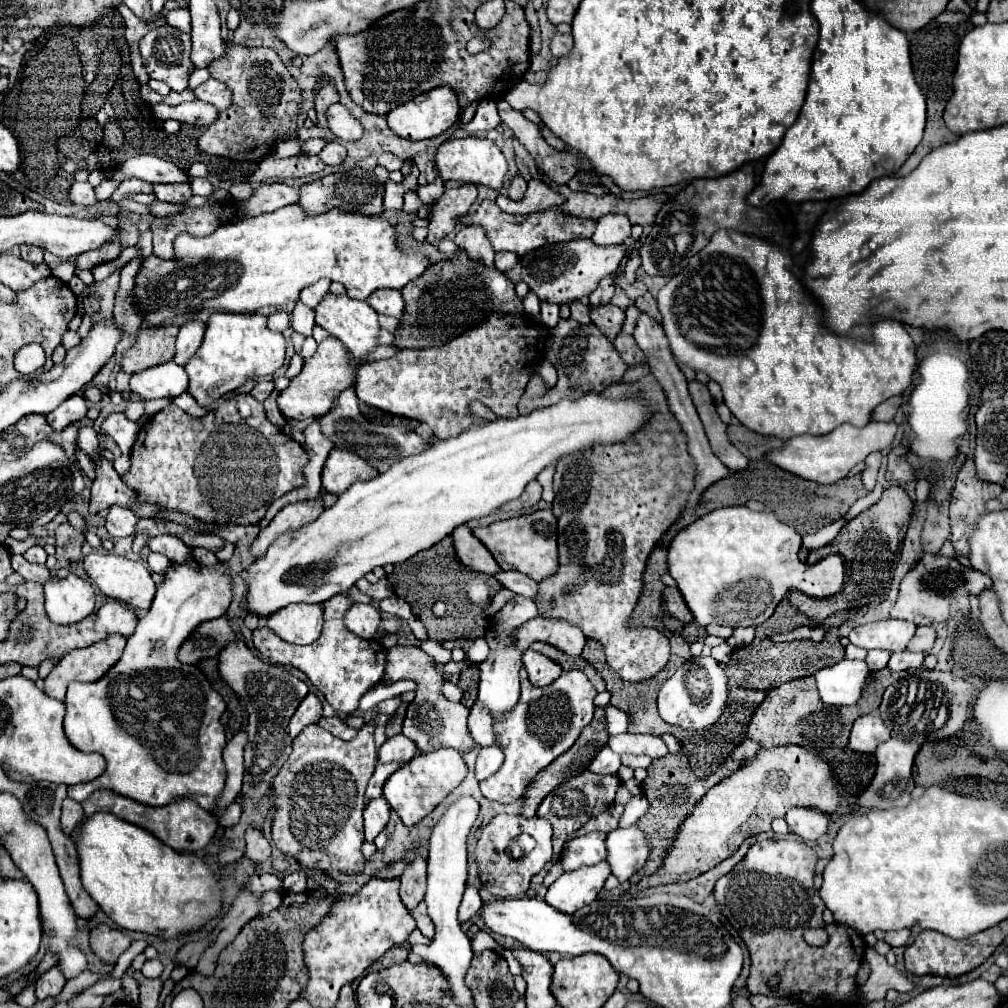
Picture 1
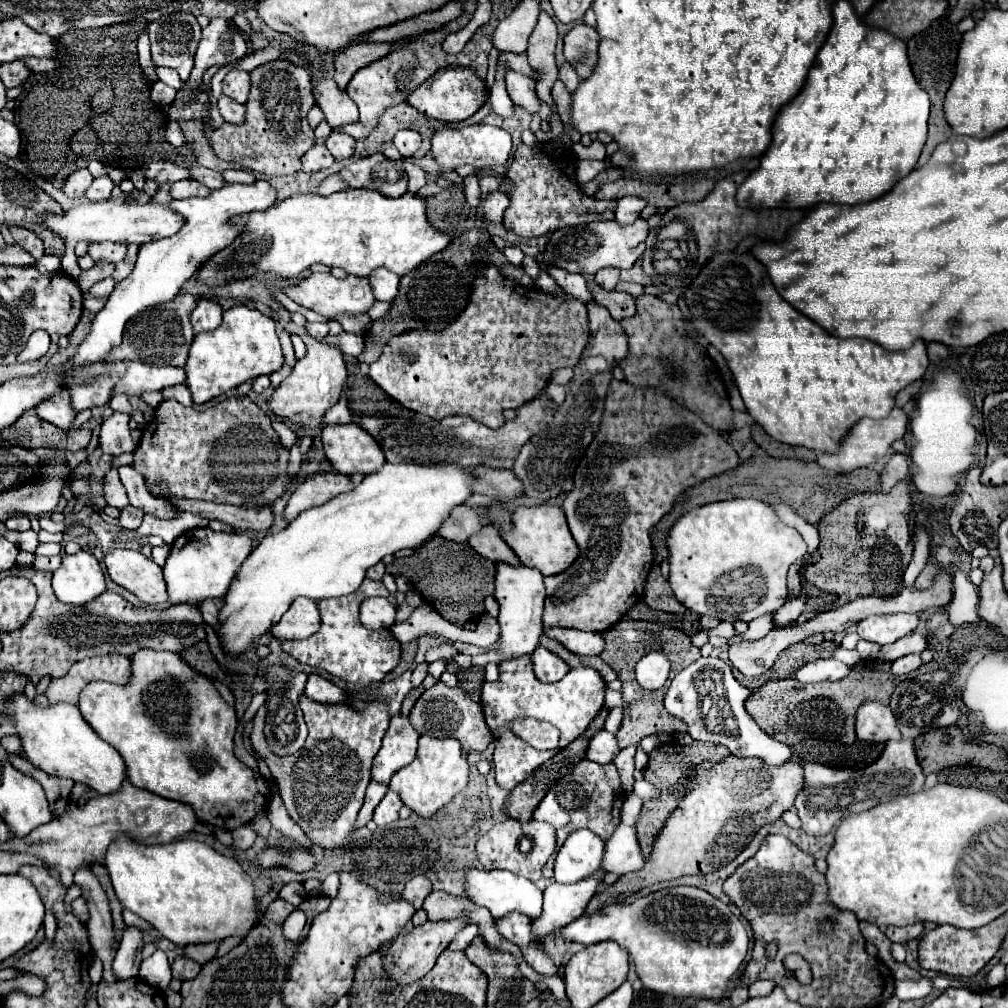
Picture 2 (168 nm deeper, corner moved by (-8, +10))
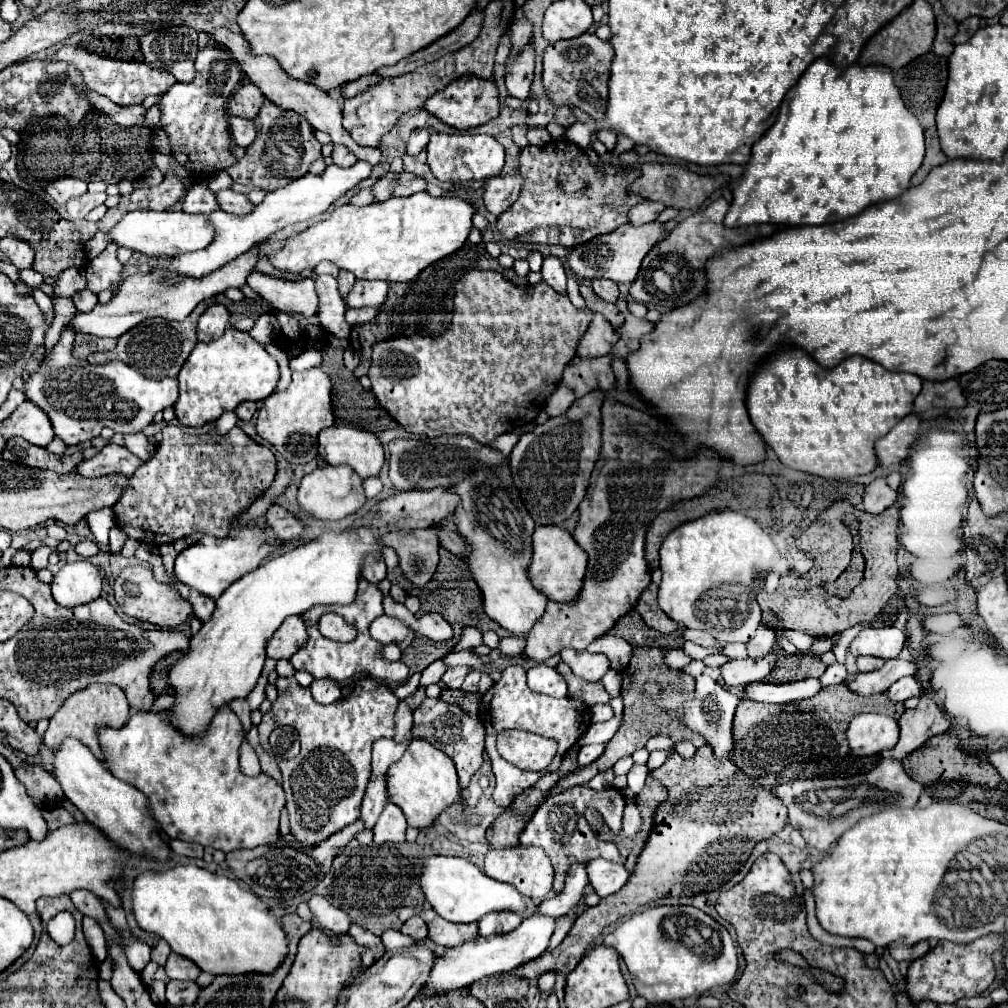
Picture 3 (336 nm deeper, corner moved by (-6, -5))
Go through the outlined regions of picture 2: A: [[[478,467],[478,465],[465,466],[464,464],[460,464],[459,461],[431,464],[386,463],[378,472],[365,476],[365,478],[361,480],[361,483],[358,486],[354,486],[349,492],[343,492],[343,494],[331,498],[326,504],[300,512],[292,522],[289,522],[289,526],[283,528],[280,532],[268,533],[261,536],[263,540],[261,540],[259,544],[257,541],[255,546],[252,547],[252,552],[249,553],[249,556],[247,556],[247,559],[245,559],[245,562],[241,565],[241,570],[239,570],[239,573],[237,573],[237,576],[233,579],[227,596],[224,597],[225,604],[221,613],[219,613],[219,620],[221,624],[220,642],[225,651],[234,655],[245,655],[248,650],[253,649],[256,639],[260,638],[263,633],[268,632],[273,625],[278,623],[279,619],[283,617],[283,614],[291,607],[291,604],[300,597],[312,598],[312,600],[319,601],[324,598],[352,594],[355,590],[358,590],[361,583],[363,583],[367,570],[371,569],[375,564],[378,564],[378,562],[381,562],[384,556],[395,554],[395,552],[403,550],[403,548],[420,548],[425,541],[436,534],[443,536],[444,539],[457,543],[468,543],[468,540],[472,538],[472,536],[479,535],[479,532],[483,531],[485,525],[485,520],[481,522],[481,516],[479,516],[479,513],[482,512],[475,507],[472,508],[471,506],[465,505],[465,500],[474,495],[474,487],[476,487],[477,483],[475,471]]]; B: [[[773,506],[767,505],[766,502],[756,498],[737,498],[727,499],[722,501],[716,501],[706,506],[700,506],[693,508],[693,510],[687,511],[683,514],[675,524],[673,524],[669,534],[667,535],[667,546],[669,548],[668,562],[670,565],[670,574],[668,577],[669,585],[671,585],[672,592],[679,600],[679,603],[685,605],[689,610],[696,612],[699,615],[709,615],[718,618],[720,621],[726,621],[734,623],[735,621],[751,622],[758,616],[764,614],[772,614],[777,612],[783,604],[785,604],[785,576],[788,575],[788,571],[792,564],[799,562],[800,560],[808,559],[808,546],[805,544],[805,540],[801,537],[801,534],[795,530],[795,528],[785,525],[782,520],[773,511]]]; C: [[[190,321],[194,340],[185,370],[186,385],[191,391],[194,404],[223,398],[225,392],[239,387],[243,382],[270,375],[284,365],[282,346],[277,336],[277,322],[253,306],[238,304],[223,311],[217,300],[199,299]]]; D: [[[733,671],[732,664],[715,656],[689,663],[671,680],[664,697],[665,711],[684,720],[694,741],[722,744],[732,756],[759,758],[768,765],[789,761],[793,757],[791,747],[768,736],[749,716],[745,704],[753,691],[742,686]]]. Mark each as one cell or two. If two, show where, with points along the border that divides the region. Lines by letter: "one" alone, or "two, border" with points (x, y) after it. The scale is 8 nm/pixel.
A: two, border (464, 504), (458, 505), (447, 516), (438, 528), (437, 533)
B: one
C: two, border (224, 311), (221, 314), (220, 323), (216, 327), (210, 331), (194, 335)
D: one

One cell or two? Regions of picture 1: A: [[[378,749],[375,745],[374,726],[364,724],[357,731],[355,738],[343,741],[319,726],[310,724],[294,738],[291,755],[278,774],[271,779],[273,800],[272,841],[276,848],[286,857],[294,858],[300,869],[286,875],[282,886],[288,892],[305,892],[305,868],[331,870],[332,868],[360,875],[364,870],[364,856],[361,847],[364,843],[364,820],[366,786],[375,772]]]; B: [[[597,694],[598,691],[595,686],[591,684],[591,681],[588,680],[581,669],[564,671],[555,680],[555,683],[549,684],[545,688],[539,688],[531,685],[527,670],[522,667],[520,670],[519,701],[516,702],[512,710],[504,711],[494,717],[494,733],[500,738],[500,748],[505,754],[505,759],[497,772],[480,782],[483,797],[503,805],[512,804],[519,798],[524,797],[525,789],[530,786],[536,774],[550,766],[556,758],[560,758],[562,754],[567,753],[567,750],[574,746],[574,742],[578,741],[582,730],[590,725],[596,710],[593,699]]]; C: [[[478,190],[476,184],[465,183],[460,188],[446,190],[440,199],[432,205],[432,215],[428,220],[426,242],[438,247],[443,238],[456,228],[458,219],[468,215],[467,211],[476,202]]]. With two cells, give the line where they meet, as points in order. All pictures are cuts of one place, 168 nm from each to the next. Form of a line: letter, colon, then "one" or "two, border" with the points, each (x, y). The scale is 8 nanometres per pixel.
A: one
B: one
C: one

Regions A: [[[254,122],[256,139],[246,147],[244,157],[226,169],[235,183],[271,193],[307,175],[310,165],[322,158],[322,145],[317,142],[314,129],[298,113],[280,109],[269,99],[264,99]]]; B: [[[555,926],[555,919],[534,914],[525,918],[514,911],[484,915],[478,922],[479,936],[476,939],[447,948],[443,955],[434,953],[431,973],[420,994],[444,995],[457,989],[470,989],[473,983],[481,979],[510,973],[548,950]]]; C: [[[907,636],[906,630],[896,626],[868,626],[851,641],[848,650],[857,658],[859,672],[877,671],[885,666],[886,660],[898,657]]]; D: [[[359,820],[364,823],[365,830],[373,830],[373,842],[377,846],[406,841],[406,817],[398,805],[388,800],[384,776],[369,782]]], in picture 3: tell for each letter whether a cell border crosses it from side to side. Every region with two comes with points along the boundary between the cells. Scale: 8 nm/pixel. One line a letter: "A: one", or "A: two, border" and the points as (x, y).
A: one
B: two, border (523, 917), (517, 926), (507, 932), (479, 936)
C: two, border (857, 658), (860, 655), (872, 655), (885, 660)
D: two, border (388, 800), (378, 815), (372, 829)

